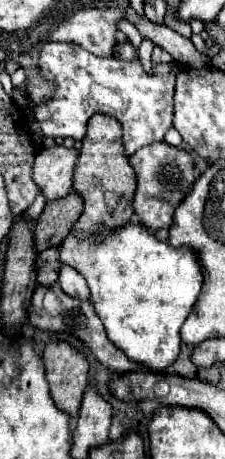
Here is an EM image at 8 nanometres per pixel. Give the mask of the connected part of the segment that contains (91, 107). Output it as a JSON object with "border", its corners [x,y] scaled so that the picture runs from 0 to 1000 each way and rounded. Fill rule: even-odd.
{"border":[[[213,92],[213,96],[196,96],[196,105],[178,113],[169,144],[178,144],[178,161],[249,183],[249,200],[240,200],[231,218],[213,218],[178,231],[142,231],[151,253],[178,266],[196,296],[364,305],[373,292],[382,292],[391,257],[409,248],[444,244],[444,248],[507,253],[542,270],[542,279],[551,279],[551,292],[542,292],[551,322],[560,322],[560,336],[587,340],[604,327],[729,305],[729,292],[764,279],[764,257],[773,257],[764,209],[773,209],[782,161],[800,153],[800,144],[773,131],[747,135],[747,139],[676,135],[676,157],[658,161],[613,126],[604,131],[533,131],[533,126],[507,126],[507,122],[498,126],[444,126],[444,122],[418,122],[418,118],[382,113],[373,105],[356,105],[338,96]]]}

